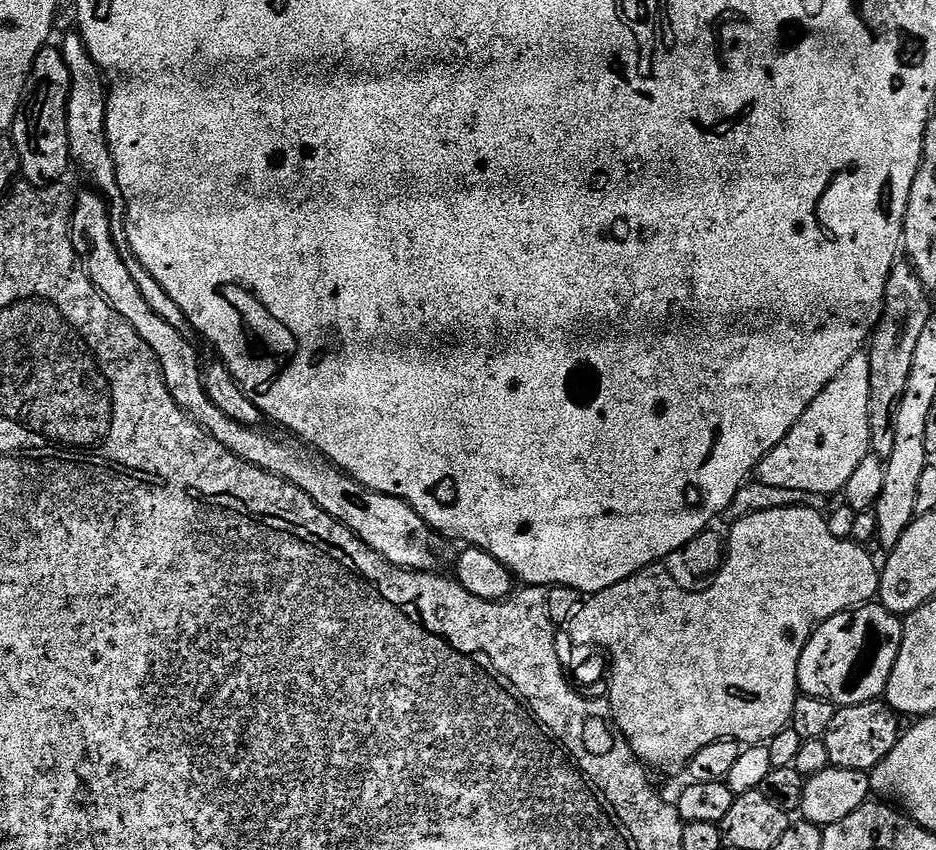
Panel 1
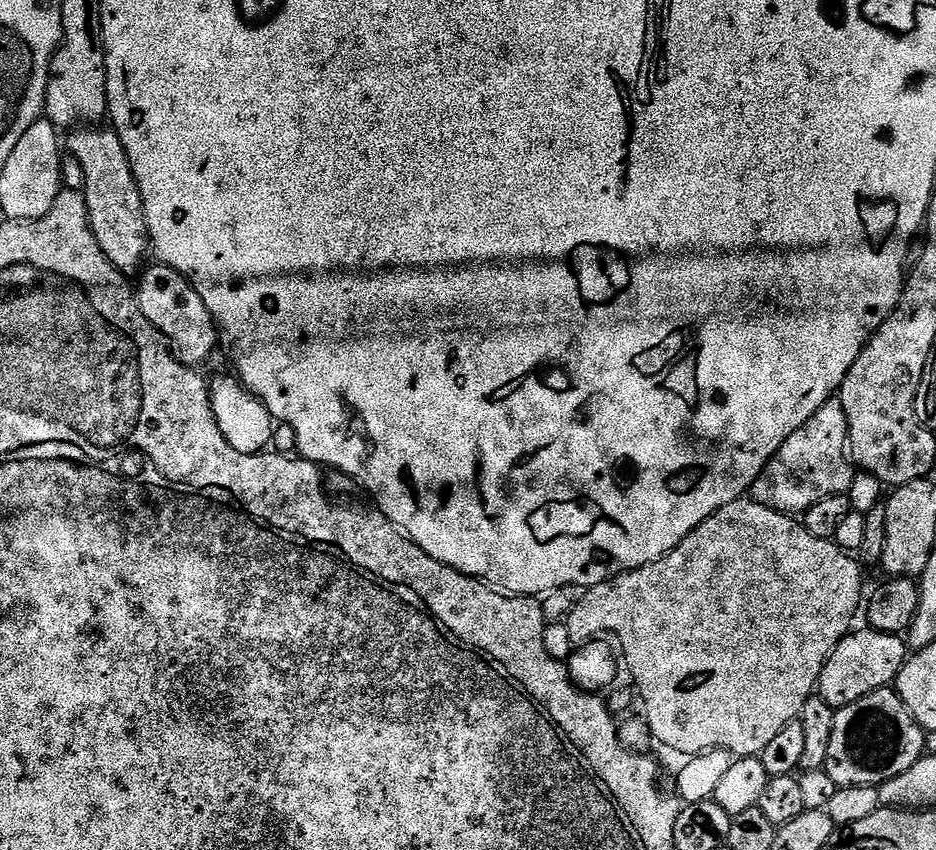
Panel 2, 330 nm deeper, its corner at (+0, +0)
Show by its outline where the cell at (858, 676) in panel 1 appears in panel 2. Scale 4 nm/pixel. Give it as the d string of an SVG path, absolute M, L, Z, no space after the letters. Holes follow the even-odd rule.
M875 630L856 631L849 631L842 642L838 642L820 675L818 695L835 709L850 706L850 702L858 702L858 698L866 698L866 694L874 690L889 687L910 655L903 635Z

